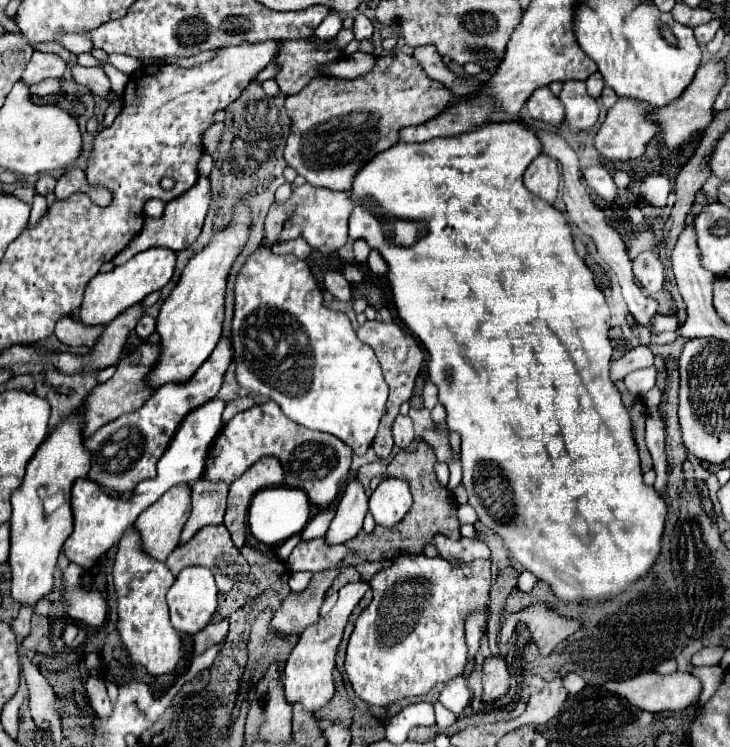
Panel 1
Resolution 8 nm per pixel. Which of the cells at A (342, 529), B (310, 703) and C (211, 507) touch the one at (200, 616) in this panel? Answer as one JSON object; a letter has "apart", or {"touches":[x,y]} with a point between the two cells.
{"A":"apart","B":"apart","C":"apart"}

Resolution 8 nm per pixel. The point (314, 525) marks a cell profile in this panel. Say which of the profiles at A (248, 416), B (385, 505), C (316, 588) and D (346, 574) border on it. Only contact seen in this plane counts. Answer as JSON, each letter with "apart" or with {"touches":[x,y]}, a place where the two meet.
{"A":{"touches":[325,508]},"B":"apart","C":"apart","D":"apart"}

